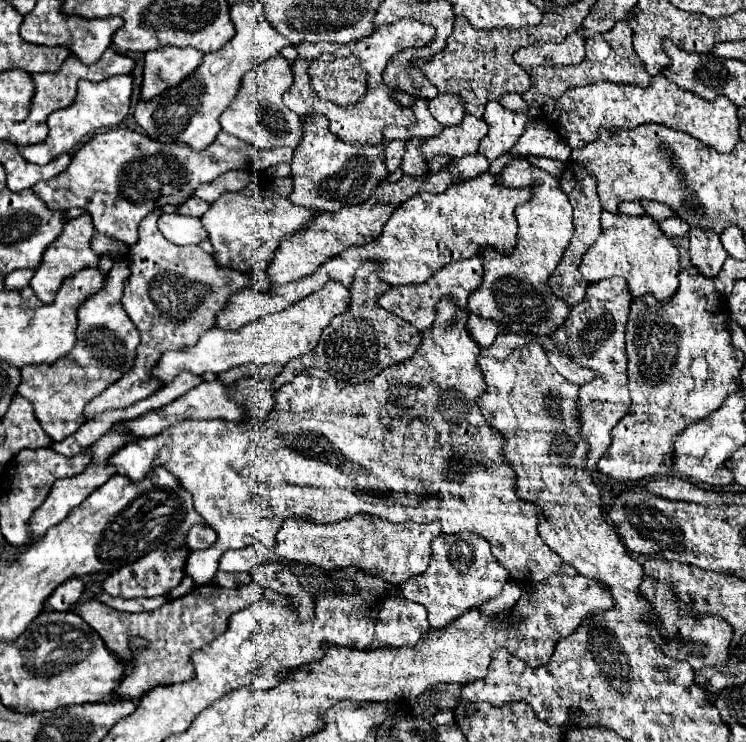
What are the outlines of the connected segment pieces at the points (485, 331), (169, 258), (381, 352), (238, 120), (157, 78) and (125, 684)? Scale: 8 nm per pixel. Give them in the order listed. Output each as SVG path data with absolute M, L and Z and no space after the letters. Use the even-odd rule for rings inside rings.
M469 314L469 320L467 320L467 332L469 336L473 338L473 342L479 346L479 348L489 348L489 344L493 344L495 336L497 334L503 334L501 330L501 324L491 324L487 322L485 318L479 318L475 314Z
M157 208L139 224L139 242L129 248L131 272L123 288L121 304L141 334L135 366L119 382L107 388L101 398L97 396L91 400L87 406L89 420L107 408L127 408L159 390L161 384L153 380L151 372L161 354L197 344L201 332L215 326L215 318L223 308L223 302L227 302L229 296L239 288L253 287L250 277L229 268L219 268L213 256L205 254L201 248L179 248L169 244L169 240L165 240L157 228L161 214L161 208Z
M363 264L363 268L357 270L357 276L353 278L353 292L351 292L351 306L345 314L337 316L331 320L331 324L325 328L317 348L313 352L301 356L299 360L293 360L285 366L285 370L275 378L275 386L281 386L285 380L291 380L293 376L309 370L309 368L319 368L329 372L337 380L345 380L351 384L357 382L369 382L377 372L391 368L393 364L401 364L409 358L415 356L419 342L421 342L421 332L415 330L409 322L403 318L391 314L389 310L381 308L377 304L379 296L385 294L389 286L381 282L377 276L377 264Z
M279 54L279 56L273 56L267 62L259 64L257 68L253 68L251 72L245 74L245 78L241 82L241 90L237 92L239 96L221 114L221 118L219 118L221 128L225 132L237 136L239 140L253 144L259 150L271 150L271 148L279 148L279 146L297 148L297 144L301 142L301 136L303 136L301 116L291 112L281 100L283 92L289 90L291 84L293 84L293 70L285 56Z
M165 46L159 50L149 50L145 56L147 66L143 74L141 100L151 100L189 76L201 64L203 52L195 48Z
M251 582L247 586L239 586L233 590L205 584L197 586L191 594L169 600L161 608L153 612L141 612L141 614L129 614L119 612L101 600L89 600L79 602L71 610L79 612L79 616L105 640L105 646L109 646L121 660L127 662L125 676L121 676L121 684L117 686L117 694L125 700L139 700L147 692L151 692L157 686L169 686L177 682L189 682L193 678L193 664L191 664L191 652L197 648L203 648L209 640L215 640L219 634L225 632L227 620L233 612L247 608L249 604L257 602L261 598L261 588ZM133 636L141 636L147 640L147 646L131 656L129 640Z

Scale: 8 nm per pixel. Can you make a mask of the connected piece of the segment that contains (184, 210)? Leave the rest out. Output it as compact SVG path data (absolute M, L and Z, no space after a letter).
M191 196L191 198L181 206L181 214L201 218L201 216L205 214L205 210L207 210L207 208L209 208L209 202L205 202L205 200L197 198L197 196Z

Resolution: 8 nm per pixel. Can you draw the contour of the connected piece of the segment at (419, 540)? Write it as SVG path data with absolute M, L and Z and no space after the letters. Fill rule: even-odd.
M285 520L277 532L275 548L249 546L241 550L229 550L221 556L219 570L225 572L251 572L263 562L301 562L325 572L343 570L355 566L367 574L377 574L381 580L399 586L415 574L427 570L431 560L431 542L441 534L441 524L417 524L406 521L394 524L387 520L340 520L333 524L313 524L307 520Z

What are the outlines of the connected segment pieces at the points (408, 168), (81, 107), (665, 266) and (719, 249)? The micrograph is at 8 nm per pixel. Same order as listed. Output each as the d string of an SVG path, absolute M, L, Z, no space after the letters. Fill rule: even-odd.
M413 138L407 142L407 152L405 152L405 158L403 158L403 164L401 164L401 170L403 174L409 174L409 176L421 176L427 172L427 164L421 156L421 140L419 138Z
M131 74L113 76L113 78L109 78L105 82L97 82L97 84L81 80L79 92L77 92L77 100L69 108L57 110L57 112L53 112L49 116L49 120L47 120L47 126L49 126L47 140L39 142L35 146L23 146L23 148L19 148L21 156L27 158L33 164L49 164L59 154L65 154L73 146L77 146L83 140L83 136L87 136L89 132L93 132L97 128L117 126L119 122L123 122L123 118L129 112L131 94L133 94L133 76Z
M603 210L601 214L601 236L597 242L585 252L583 262L579 266L581 274L589 282L599 282L603 278L621 276L629 282L631 296L643 296L653 292L657 300L667 300L675 294L679 286L679 250L671 240L661 240L665 234L659 224L649 216L625 216L625 214L609 214Z
M691 228L689 240L691 262L701 270L703 276L717 276L721 272L723 262L727 260L727 252L719 240L719 234L709 232L705 228Z

